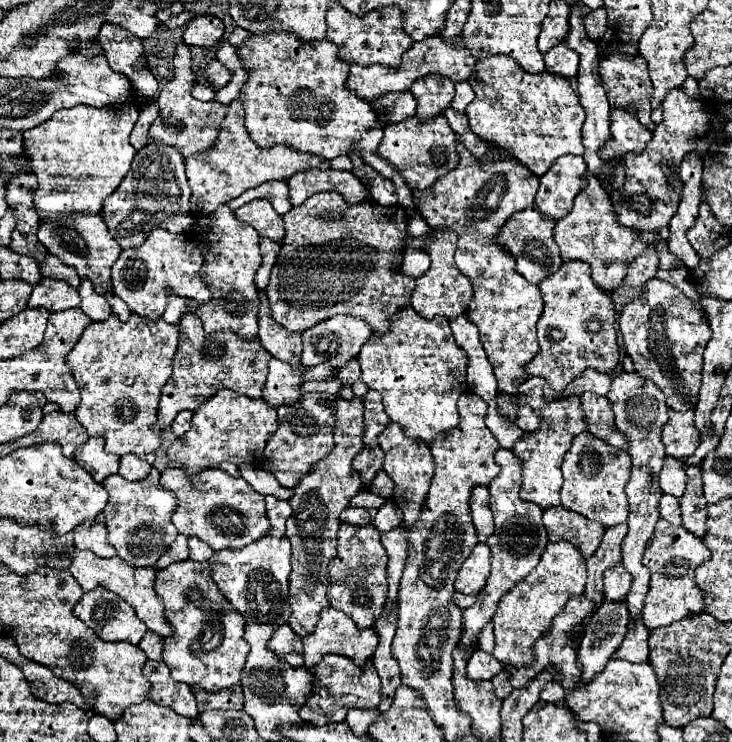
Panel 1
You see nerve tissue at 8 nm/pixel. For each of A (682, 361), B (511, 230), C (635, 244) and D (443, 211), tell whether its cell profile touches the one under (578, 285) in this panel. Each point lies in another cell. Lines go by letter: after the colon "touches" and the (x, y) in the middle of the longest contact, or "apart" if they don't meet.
A: touches (618, 330)
B: touches (548, 274)
C: touches (591, 274)
D: touches (536, 332)

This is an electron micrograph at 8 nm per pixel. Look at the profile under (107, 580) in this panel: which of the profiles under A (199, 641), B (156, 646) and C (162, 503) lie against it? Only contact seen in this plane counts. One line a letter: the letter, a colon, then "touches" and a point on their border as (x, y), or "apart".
A: touches (164, 607)
B: touches (156, 633)
C: touches (131, 565)

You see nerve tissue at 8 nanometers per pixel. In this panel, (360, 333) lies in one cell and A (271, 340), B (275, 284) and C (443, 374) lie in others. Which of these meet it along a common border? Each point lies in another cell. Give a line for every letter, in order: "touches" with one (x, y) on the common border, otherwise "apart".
A: touches (301, 351)
B: touches (341, 314)
C: touches (362, 345)

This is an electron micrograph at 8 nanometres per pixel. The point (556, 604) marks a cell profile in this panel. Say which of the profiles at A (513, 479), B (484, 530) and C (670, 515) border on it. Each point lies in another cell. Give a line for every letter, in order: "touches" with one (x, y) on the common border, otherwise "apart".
A: touches (519, 581)
B: apart
C: apart

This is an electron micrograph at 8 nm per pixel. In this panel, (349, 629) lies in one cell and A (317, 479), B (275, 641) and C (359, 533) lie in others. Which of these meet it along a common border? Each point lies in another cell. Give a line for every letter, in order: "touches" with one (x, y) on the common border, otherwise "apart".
A: touches (316, 623)
B: touches (303, 652)
C: touches (350, 618)

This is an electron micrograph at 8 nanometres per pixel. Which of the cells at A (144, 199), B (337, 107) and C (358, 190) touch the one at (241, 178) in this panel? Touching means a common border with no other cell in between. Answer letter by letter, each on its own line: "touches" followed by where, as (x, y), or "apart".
A: touches (189, 188)
B: touches (275, 143)
C: touches (308, 169)

